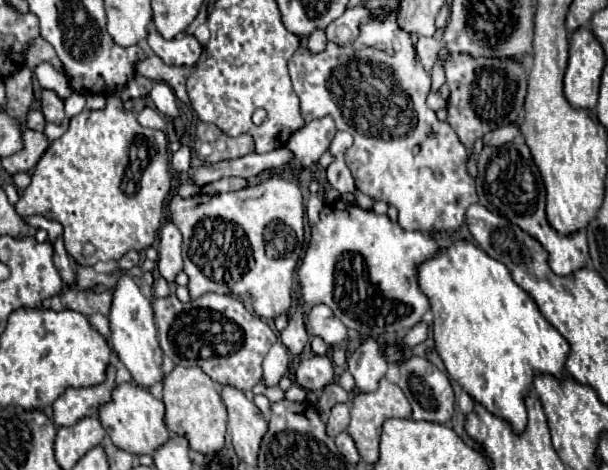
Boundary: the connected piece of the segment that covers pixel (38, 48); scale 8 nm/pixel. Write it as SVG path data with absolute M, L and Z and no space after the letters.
M38 37L38 39L34 39L34 41L30 43L30 47L26 49L24 57L26 57L26 59L24 59L24 65L26 65L28 69L34 69L38 63L48 61L48 63L52 63L58 71L62 71L62 63L60 63L60 59L58 59L54 47L50 47L50 43L46 43L42 37Z

